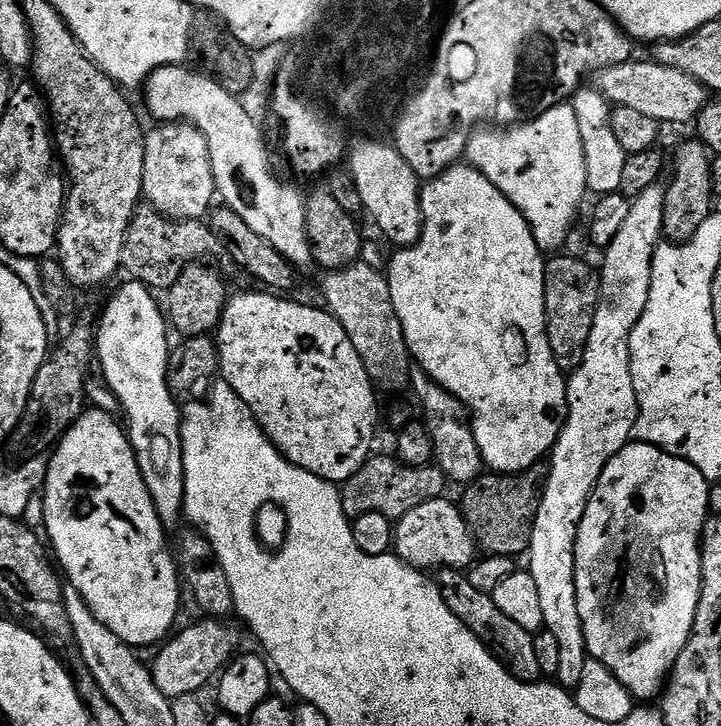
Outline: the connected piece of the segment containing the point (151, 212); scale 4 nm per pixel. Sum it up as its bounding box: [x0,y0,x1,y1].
[122,206,226,290]

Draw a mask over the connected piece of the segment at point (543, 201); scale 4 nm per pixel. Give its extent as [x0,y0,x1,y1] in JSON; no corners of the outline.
[466,102,589,254]

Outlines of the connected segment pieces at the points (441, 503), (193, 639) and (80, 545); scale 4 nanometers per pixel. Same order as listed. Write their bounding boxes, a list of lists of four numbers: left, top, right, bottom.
[[394,498,478,570],[150,618,240,701],[42,408,182,650]]

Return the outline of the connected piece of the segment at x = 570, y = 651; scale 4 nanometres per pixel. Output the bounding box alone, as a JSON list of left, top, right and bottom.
[526,184,664,690]

